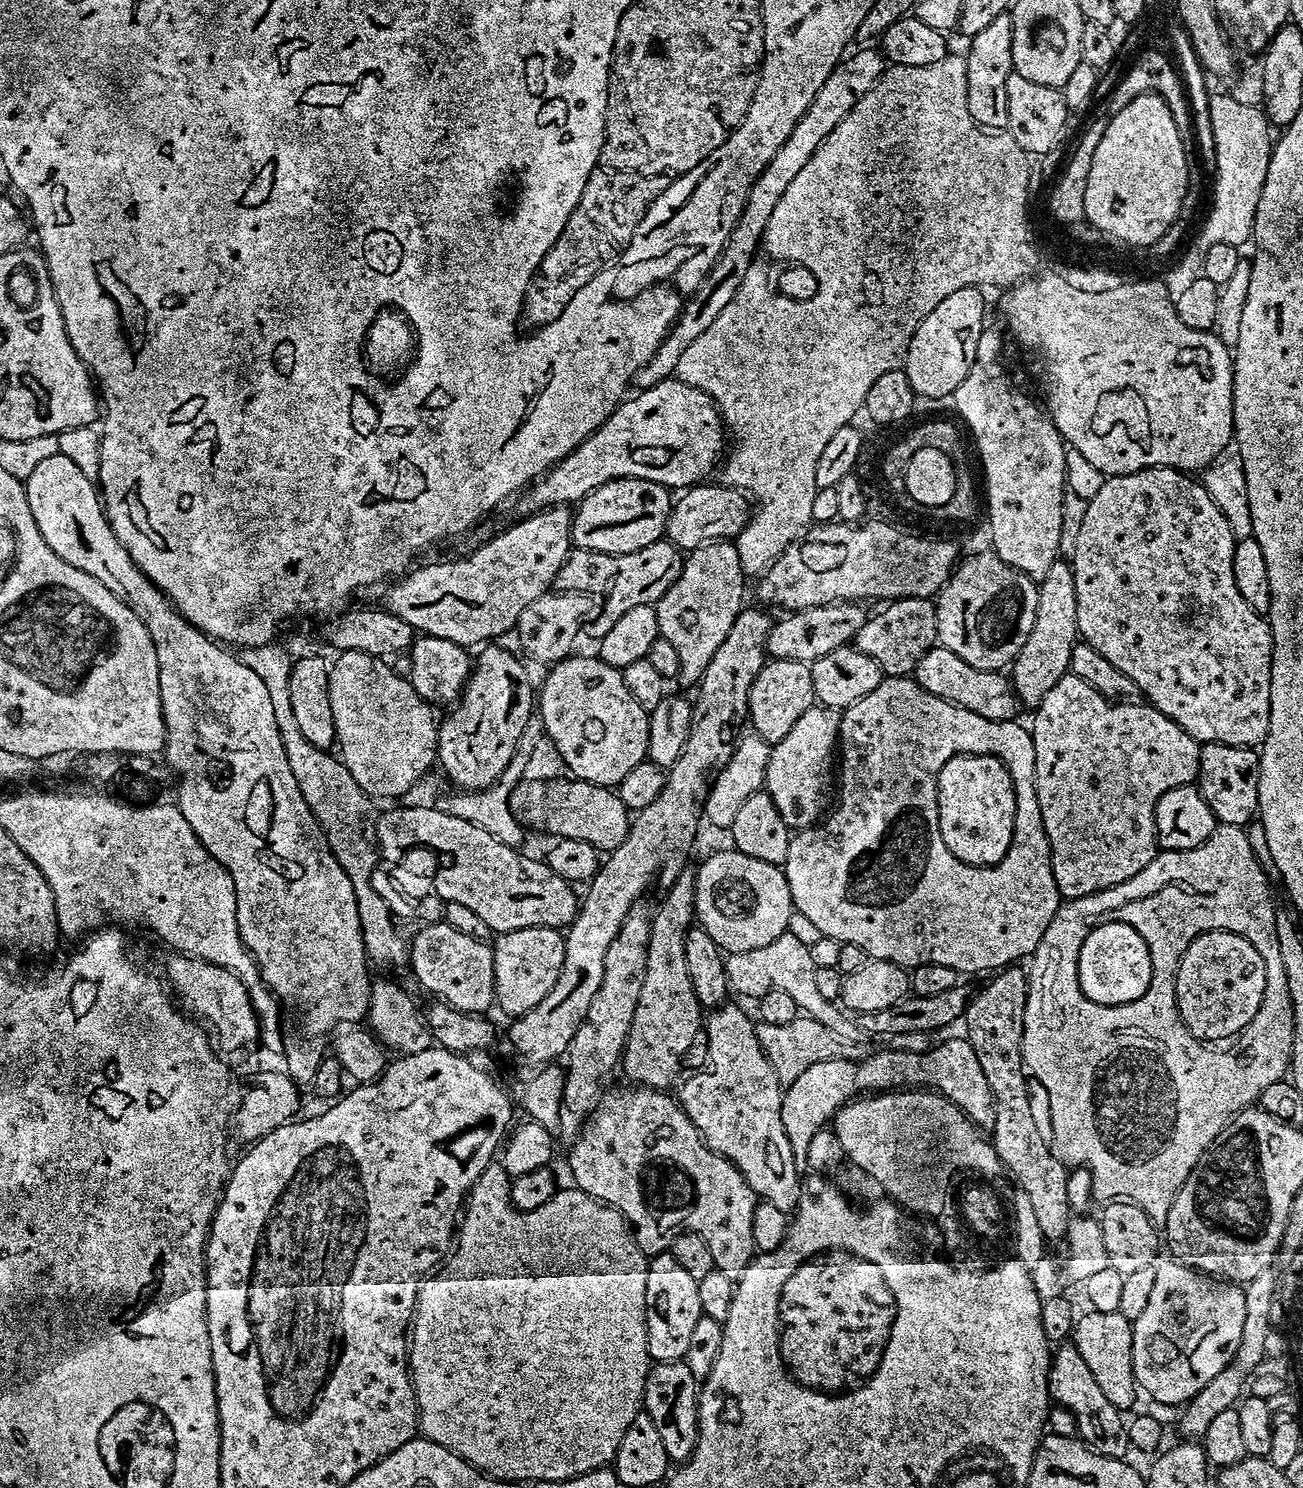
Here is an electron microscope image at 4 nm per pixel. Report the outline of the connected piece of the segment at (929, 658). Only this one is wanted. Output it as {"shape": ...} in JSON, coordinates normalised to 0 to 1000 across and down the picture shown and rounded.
{"shape":[[[716,434],[711,440],[708,440],[701,456],[705,461],[708,461],[708,464],[732,474],[738,474],[738,477],[748,477],[748,480],[754,480],[754,483],[776,484],[781,481],[781,471],[776,456],[770,451],[751,450],[744,448],[744,445],[738,445],[732,437]]]}

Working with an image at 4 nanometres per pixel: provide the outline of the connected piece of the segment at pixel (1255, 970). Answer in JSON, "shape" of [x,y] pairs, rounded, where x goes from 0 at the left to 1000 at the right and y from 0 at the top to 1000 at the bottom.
{"shape":[[[933,624],[912,634],[903,653],[903,677],[912,694],[922,700],[948,697],[965,681],[971,668],[971,645],[953,628]]]}

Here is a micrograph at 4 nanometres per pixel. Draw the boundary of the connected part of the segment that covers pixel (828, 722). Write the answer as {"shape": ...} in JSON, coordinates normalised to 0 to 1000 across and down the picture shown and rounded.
{"shape":[[[624,474],[606,488],[603,496],[592,501],[586,529],[591,536],[594,536],[594,542],[597,542],[597,547],[600,547],[600,552],[603,552],[606,558],[624,556],[633,548],[635,529],[640,527],[640,509],[643,505],[644,494],[645,478],[641,476]]]}

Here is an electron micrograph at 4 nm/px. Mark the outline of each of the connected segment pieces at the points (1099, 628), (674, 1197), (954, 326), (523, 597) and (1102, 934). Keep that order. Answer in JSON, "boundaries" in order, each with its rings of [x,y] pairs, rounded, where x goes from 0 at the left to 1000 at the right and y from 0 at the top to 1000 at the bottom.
{"boundaries":[[[[877,315],[873,317],[868,317],[863,320],[851,320],[847,323],[846,329],[843,329],[843,332],[840,332],[840,335],[837,335],[833,340],[833,348],[830,348],[830,356],[827,356],[827,364],[824,364],[824,370],[821,372],[821,378],[823,380],[823,385],[824,386],[824,399],[827,399],[827,418],[826,419],[826,424],[828,429],[831,432],[836,433],[843,440],[848,441],[849,444],[855,448],[861,452],[864,455],[869,456],[875,462],[877,470],[883,473],[885,476],[888,476],[892,480],[895,480],[895,483],[898,483],[904,488],[907,488],[907,491],[910,491],[910,493],[913,493],[924,500],[943,500],[944,501],[950,501],[951,503],[964,503],[969,501],[973,489],[975,488],[975,453],[976,452],[976,421],[974,421],[972,416],[968,412],[959,410],[959,407],[956,407],[956,402],[953,402],[953,399],[950,399],[950,394],[947,391],[947,367],[949,362],[944,356],[944,351],[941,348],[941,345],[938,345],[938,343],[935,343],[935,340],[929,335],[929,332],[924,329],[923,325],[920,322],[916,321],[911,317],[906,317],[904,315]]],[[[481,731],[470,731],[467,734],[466,732],[451,747],[445,766],[441,767],[436,774],[438,795],[455,806],[472,812],[487,826],[487,833],[495,842],[506,843],[510,841],[510,835],[515,834],[520,829],[533,828],[541,833],[545,845],[552,854],[558,856],[570,855],[579,845],[577,815],[582,808],[580,801],[559,779],[540,769],[537,761],[521,741],[513,737],[512,733]]],[[[751,193],[732,195],[723,200],[701,222],[698,233],[694,239],[692,249],[698,254],[698,259],[704,267],[721,269],[730,267],[738,259],[738,254],[744,251],[749,243],[751,227],[755,224],[755,199]]],[[[433,340],[415,341],[399,348],[397,352],[391,353],[388,358],[376,361],[360,374],[341,376],[338,379],[328,379],[326,382],[319,380],[311,384],[297,393],[299,395],[295,398],[293,406],[297,411],[309,415],[309,418],[312,418],[320,425],[342,429],[349,433],[368,434],[384,429],[381,427],[386,425],[392,425],[395,423],[398,413],[401,413],[401,410],[404,410],[410,402],[417,400],[424,394],[427,386],[439,368],[439,344]]],[[[853,612],[850,616],[837,622],[829,632],[827,642],[824,649],[830,652],[830,663],[835,672],[849,675],[857,673],[867,673],[867,671],[876,671],[884,665],[889,644],[884,642],[876,632],[863,621],[858,621],[858,613]]]]}

